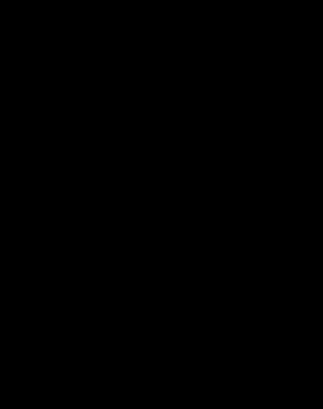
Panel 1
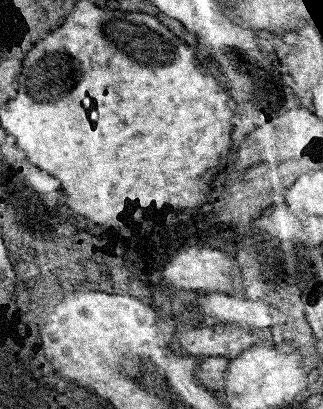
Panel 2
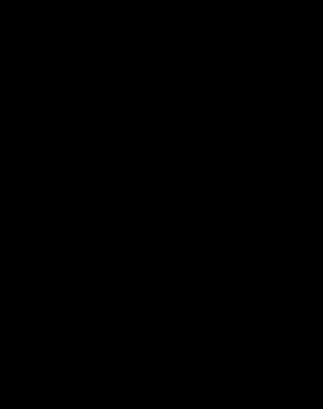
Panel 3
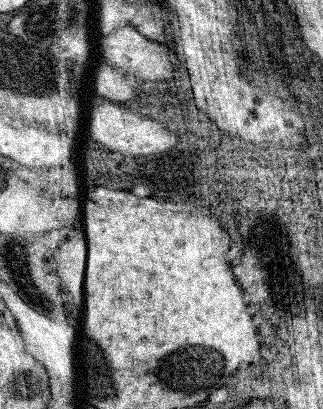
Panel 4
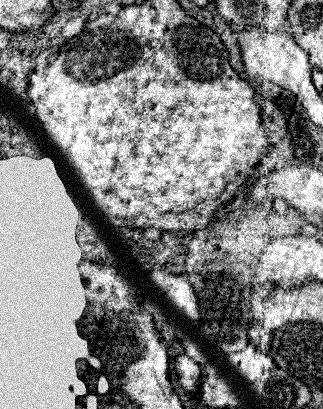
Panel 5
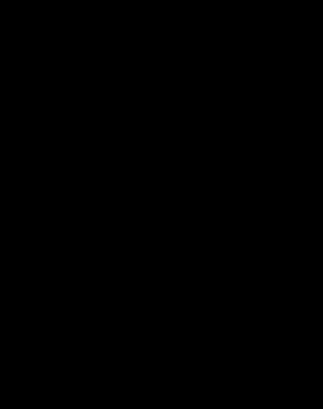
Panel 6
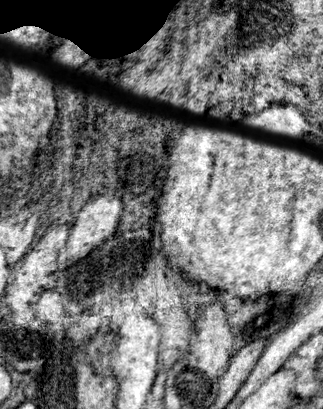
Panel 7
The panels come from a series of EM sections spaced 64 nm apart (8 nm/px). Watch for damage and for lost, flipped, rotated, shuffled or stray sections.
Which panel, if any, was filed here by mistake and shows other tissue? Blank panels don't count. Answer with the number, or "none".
none

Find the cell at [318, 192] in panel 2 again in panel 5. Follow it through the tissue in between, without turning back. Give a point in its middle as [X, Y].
[298, 260]

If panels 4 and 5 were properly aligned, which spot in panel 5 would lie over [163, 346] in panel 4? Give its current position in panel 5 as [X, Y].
[127, 77]

